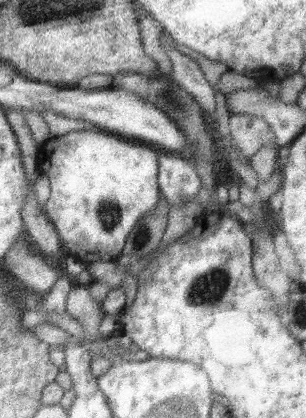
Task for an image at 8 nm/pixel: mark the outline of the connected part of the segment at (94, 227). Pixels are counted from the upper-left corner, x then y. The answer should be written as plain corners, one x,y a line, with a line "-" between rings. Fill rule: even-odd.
73,131
41,146
40,171
50,177
52,197
44,206
59,229
66,248
84,263
117,260
139,222
158,209
164,196
160,184
160,153
102,131

